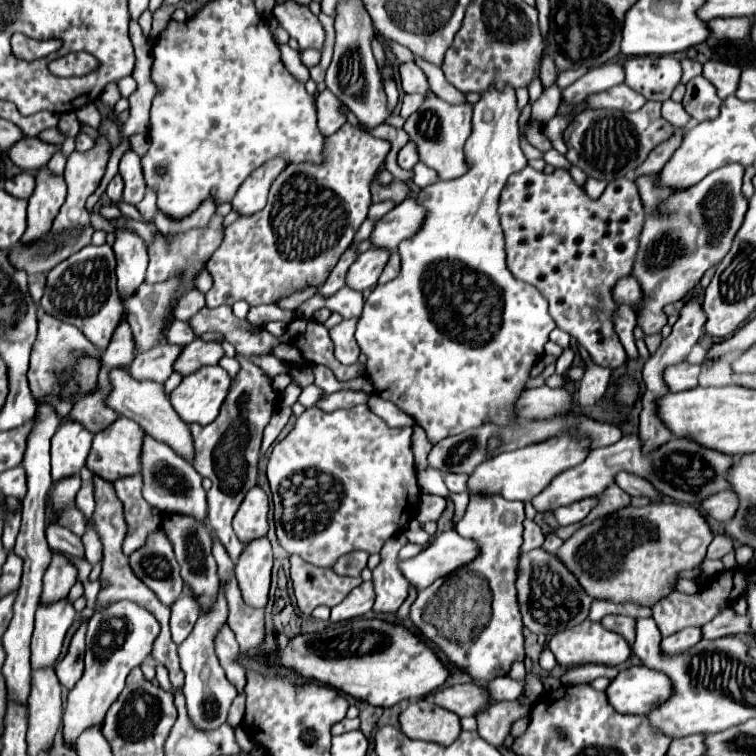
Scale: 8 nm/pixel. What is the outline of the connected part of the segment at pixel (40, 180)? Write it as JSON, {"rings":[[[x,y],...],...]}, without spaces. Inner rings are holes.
{"rings":[[[47,166],[37,170],[35,176],[35,190],[29,198],[27,208],[27,232],[21,242],[29,244],[37,240],[37,236],[43,236],[49,232],[49,224],[53,222],[53,216],[57,216],[63,200],[67,194],[65,178],[59,174],[53,174]]]}

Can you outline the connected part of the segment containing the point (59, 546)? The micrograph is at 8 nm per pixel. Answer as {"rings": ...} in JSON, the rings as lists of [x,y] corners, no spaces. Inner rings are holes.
{"rings":[[[47,524],[47,542],[53,550],[61,550],[61,552],[69,552],[71,556],[83,556],[83,544],[81,538],[75,536],[71,530],[67,530],[61,524]]]}

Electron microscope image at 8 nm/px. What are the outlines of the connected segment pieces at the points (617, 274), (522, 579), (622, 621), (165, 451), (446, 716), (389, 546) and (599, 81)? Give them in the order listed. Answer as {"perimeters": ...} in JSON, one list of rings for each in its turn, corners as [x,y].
{"perimeters":[[[[525,166],[509,176],[501,192],[499,220],[505,232],[507,268],[511,274],[517,280],[535,286],[543,294],[543,298],[549,302],[557,328],[569,332],[589,352],[597,366],[611,370],[623,366],[627,362],[627,354],[615,332],[613,318],[617,312],[617,302],[613,298],[613,288],[621,278],[631,276],[633,272],[639,236],[645,222],[645,210],[641,206],[635,182],[621,176],[611,180],[599,198],[591,198],[565,168],[555,168],[551,174],[545,174]]],[[[543,548],[521,552],[515,586],[523,626],[529,628],[533,634],[555,636],[557,632],[565,630],[571,622],[573,626],[577,626],[589,616],[589,606],[593,598],[589,598],[589,594],[579,584],[577,576],[567,570],[567,566],[555,554],[549,554]]],[[[605,616],[601,620],[601,624],[613,632],[619,632],[626,640],[629,642],[629,645],[633,645],[635,641],[635,619],[629,618],[629,616]]],[[[145,436],[141,466],[141,476],[145,480],[143,496],[149,504],[153,504],[153,508],[161,508],[161,512],[167,514],[193,516],[201,524],[207,522],[207,492],[203,490],[203,478],[187,460],[181,460],[167,444]]],[[[429,698],[409,702],[409,706],[399,714],[399,724],[411,740],[437,742],[445,746],[451,744],[461,732],[459,718]]],[[[397,534],[389,538],[381,550],[381,564],[373,570],[375,584],[375,612],[397,612],[399,606],[408,596],[409,580],[405,580],[403,572],[399,572],[399,550],[409,544],[405,534]]],[[[603,64],[597,68],[591,68],[583,78],[573,82],[563,90],[563,100],[567,104],[577,104],[585,100],[589,94],[603,92],[607,88],[613,88],[615,84],[623,82],[623,68],[621,64]]]]}

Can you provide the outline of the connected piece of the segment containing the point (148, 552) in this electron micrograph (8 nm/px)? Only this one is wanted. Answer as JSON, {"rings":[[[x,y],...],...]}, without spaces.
{"rings":[[[155,532],[149,536],[149,544],[145,544],[141,552],[129,556],[129,562],[133,572],[157,594],[165,606],[171,606],[181,596],[181,568],[165,532]]]}

